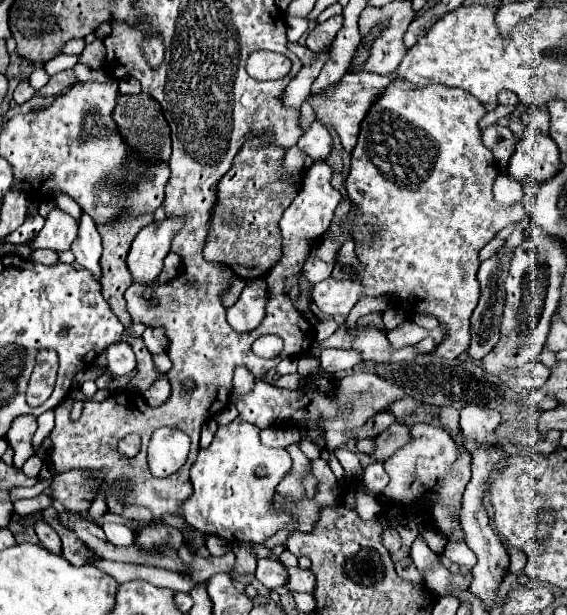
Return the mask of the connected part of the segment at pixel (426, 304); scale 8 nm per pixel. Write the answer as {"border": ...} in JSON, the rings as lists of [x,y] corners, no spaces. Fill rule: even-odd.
{"border":[[[400,78],[390,80],[390,84],[386,86],[386,92],[382,92],[374,100],[374,104],[370,106],[370,110],[366,114],[366,118],[362,120],[360,136],[358,136],[358,142],[356,142],[356,146],[352,150],[352,158],[350,158],[350,174],[344,182],[350,200],[358,204],[358,212],[360,212],[360,216],[354,220],[354,238],[356,238],[356,256],[364,264],[364,270],[358,272],[356,280],[342,280],[342,282],[322,280],[322,282],[314,284],[312,298],[324,314],[328,314],[328,316],[348,316],[352,306],[364,294],[368,294],[368,296],[394,294],[400,300],[398,302],[400,308],[426,312],[426,314],[438,318],[438,320],[442,320],[448,326],[448,330],[450,330],[448,340],[440,344],[440,356],[442,358],[456,358],[464,350],[468,350],[468,346],[470,346],[470,314],[476,308],[478,298],[480,298],[480,288],[478,288],[478,280],[476,280],[476,272],[478,272],[478,266],[480,266],[478,252],[496,236],[498,230],[526,218],[526,208],[522,204],[502,206],[494,200],[492,182],[494,182],[498,170],[494,168],[494,158],[492,158],[490,150],[484,148],[484,144],[482,144],[482,134],[480,134],[480,128],[478,128],[478,122],[484,114],[486,114],[484,104],[478,98],[470,96],[470,92],[462,92],[462,88],[446,88],[442,84],[430,84],[426,88],[414,88],[414,84],[410,84],[408,80],[400,80]]]}

